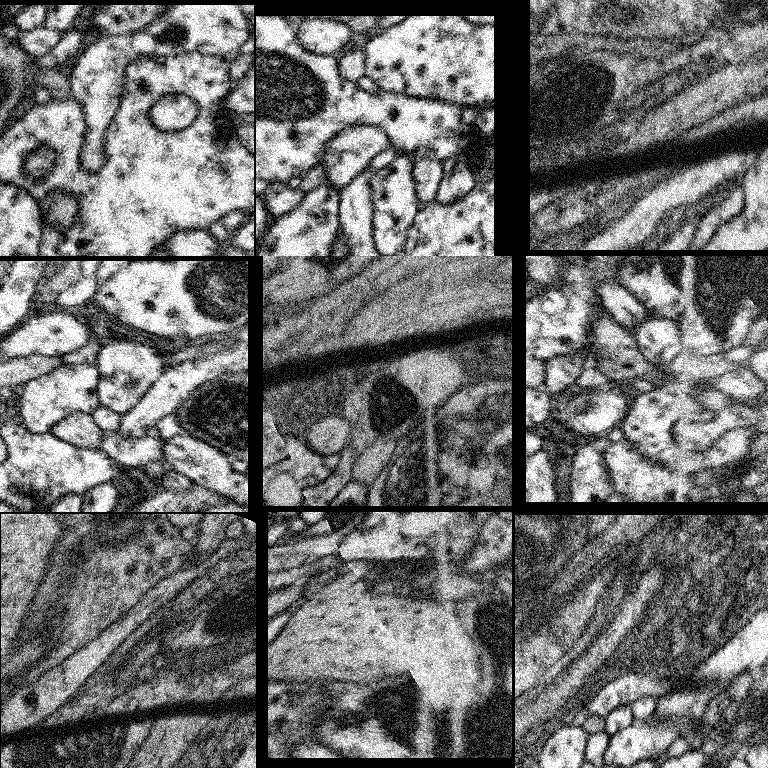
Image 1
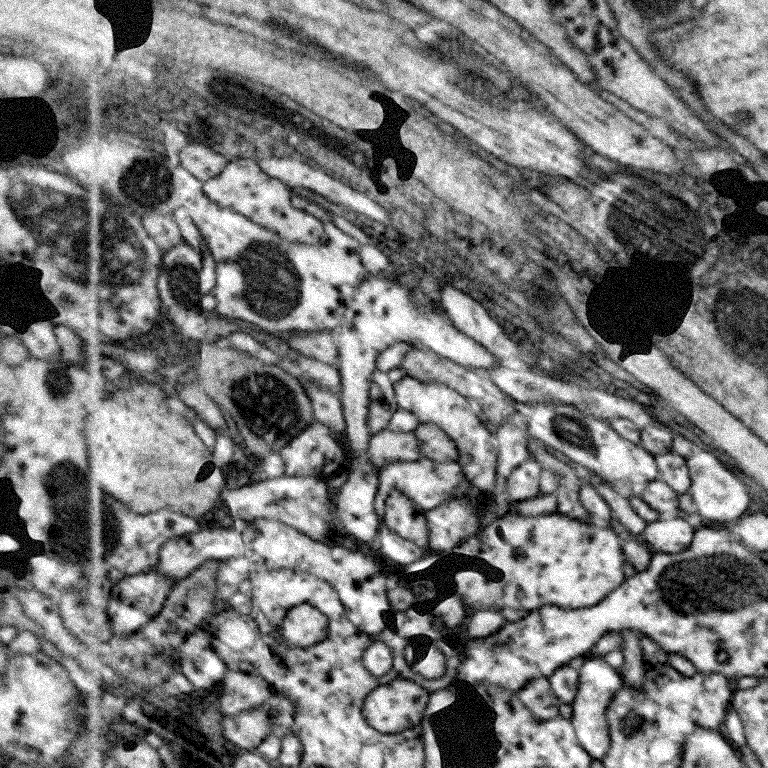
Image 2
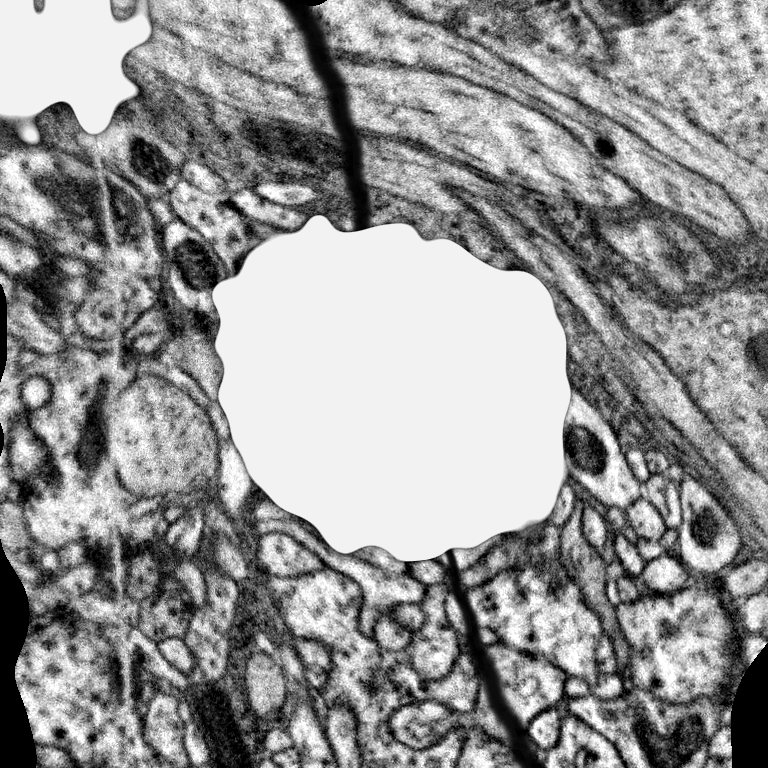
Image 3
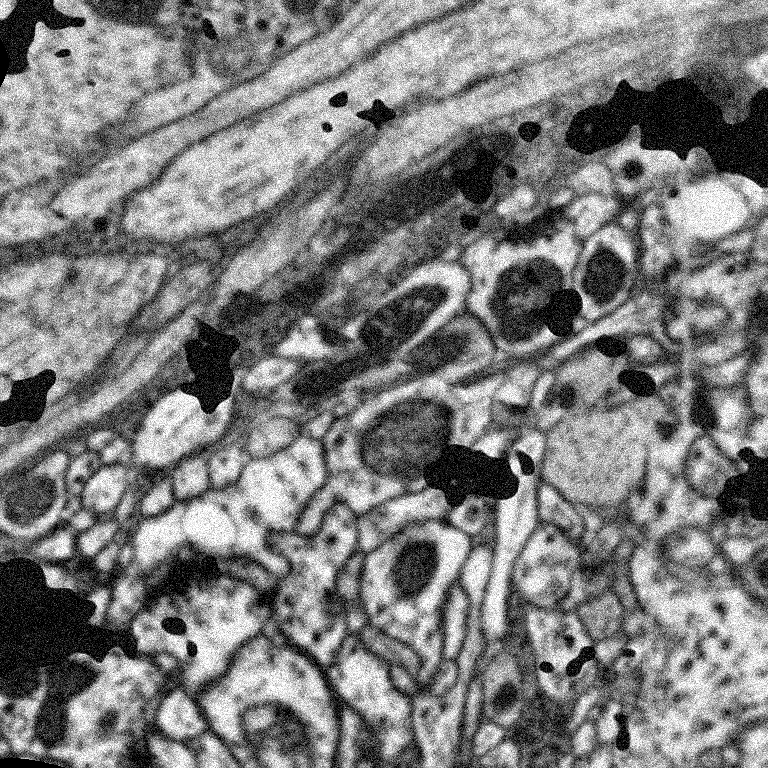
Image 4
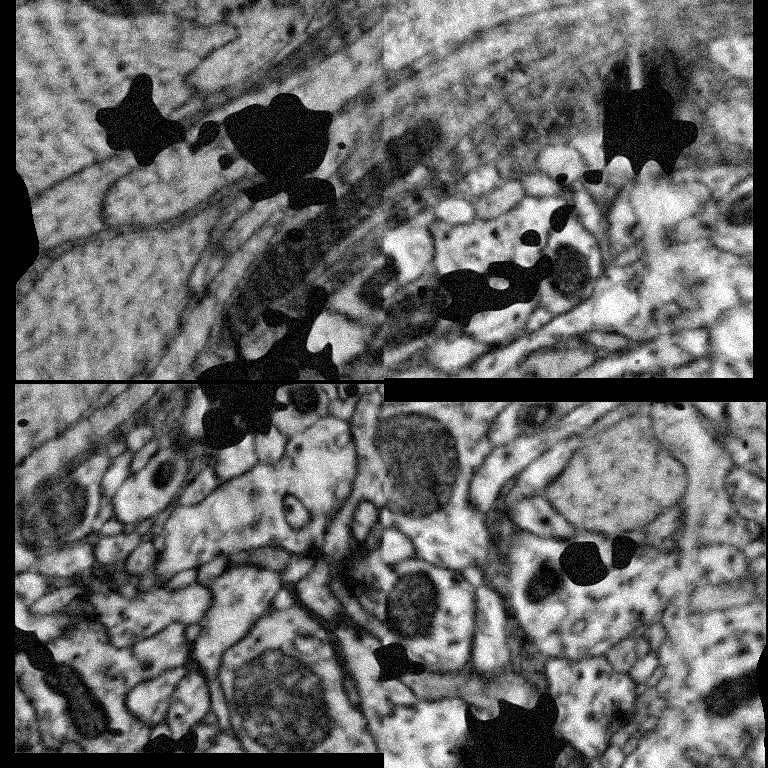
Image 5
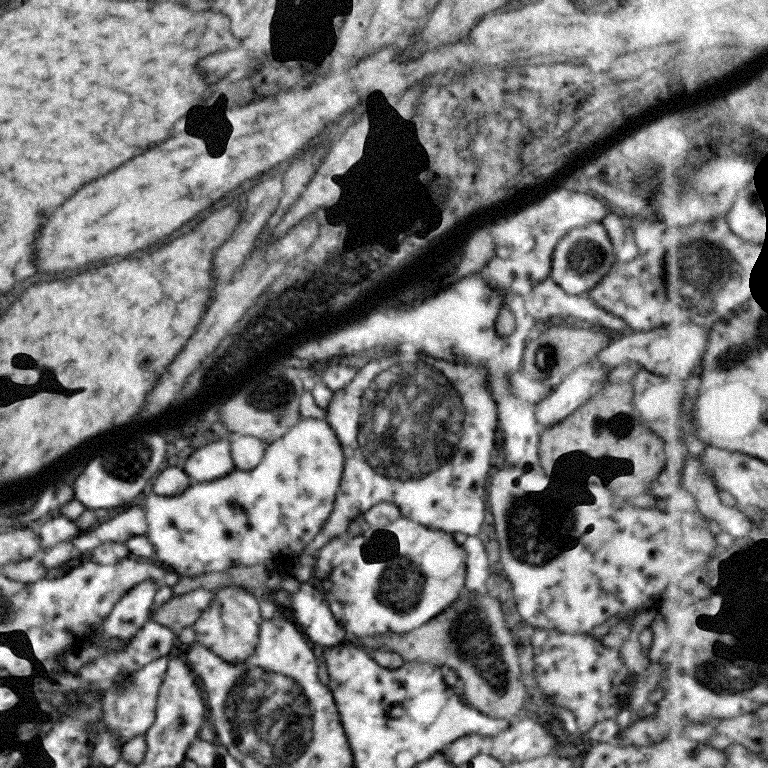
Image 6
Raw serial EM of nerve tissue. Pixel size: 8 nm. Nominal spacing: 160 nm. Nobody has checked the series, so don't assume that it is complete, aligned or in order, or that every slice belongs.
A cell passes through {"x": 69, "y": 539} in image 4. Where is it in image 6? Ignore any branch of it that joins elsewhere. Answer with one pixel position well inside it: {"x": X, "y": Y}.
{"x": 18, "y": 544}

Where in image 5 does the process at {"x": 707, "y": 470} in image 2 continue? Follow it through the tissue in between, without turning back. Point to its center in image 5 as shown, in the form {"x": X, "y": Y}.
{"x": 66, "y": 513}

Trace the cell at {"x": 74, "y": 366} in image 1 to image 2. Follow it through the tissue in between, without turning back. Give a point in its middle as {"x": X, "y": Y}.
{"x": 436, "y": 404}

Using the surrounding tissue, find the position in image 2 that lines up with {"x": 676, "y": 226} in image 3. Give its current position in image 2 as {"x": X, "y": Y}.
{"x": 660, "y": 203}

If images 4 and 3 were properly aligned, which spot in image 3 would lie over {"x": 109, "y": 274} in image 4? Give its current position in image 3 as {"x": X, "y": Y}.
{"x": 669, "y": 291}

